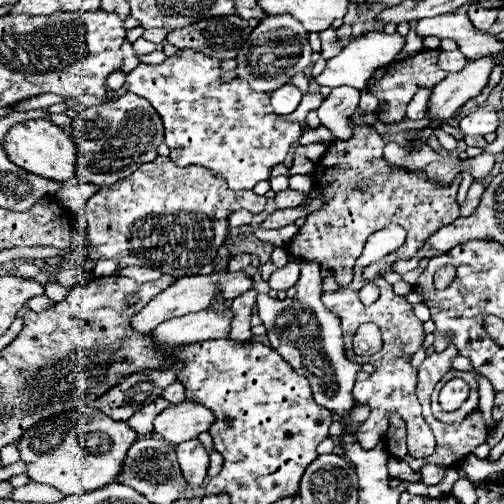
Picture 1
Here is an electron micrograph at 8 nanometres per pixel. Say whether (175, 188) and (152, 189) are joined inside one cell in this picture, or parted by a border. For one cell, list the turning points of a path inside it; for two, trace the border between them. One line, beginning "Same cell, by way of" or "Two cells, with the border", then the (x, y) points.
Same cell, by way of (163, 193)

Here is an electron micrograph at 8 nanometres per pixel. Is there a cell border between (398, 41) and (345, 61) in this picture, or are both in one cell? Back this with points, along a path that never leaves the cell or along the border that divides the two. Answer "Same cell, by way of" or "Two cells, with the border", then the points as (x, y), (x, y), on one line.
Same cell, by way of (371, 51)

